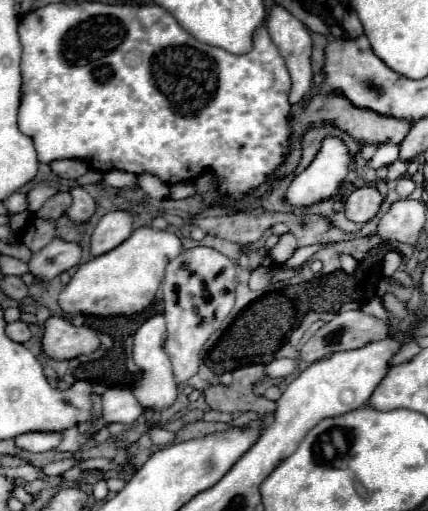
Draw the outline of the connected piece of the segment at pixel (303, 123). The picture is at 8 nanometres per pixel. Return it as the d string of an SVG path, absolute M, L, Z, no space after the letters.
M321 91L317 93L311 103L305 107L303 115L299 117L291 117L289 119L289 125L291 125L291 131L295 131L295 165L299 163L301 159L301 147L299 147L299 137L309 129L313 127L317 121L331 121L333 125L337 125L339 129L347 131L353 139L361 141L361 143L401 143L405 139L405 135L409 133L411 129L411 123L409 121L399 121L395 117L379 117L379 113L371 111L371 109L359 109L355 105L351 105L351 101L347 101L347 97L343 97L341 93L331 93L331 91Z

